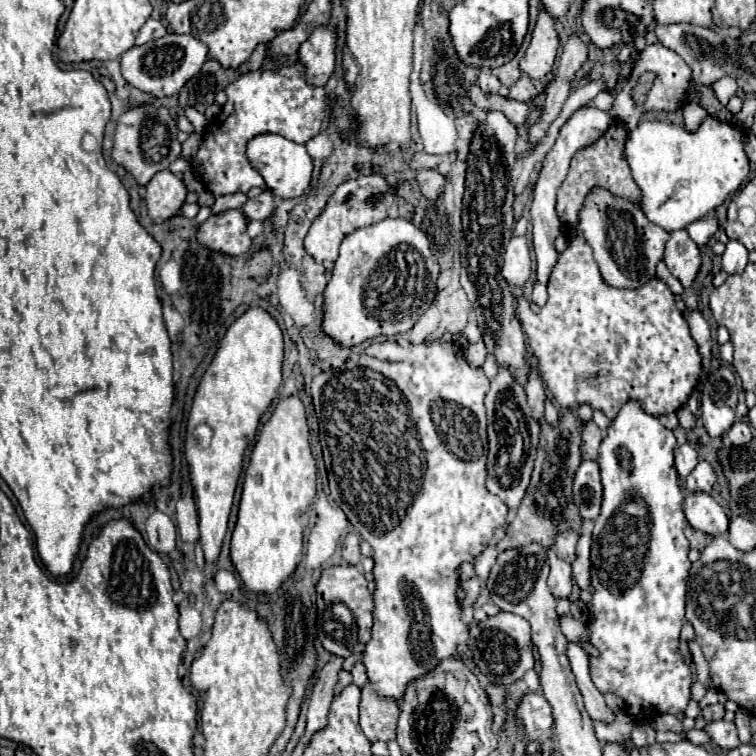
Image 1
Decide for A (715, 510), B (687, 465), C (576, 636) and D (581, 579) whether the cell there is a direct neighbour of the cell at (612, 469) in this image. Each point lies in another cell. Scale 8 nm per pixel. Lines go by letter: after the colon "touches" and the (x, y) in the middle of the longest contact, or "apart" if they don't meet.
A: touches (683, 509)
B: touches (675, 465)
C: touches (588, 631)
D: touches (590, 562)

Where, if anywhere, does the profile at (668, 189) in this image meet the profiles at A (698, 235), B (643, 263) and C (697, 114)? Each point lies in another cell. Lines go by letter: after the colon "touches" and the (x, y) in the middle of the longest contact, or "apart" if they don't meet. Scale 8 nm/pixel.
A: touches (692, 222)
B: touches (653, 222)
C: touches (696, 126)

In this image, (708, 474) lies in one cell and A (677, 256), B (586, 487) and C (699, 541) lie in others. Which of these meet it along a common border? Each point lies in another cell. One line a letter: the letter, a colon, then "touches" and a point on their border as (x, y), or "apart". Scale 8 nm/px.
A: apart
B: apart
C: apart

